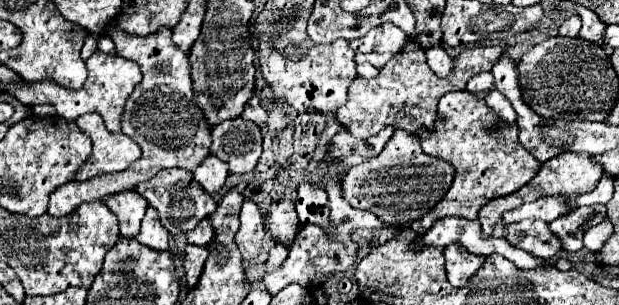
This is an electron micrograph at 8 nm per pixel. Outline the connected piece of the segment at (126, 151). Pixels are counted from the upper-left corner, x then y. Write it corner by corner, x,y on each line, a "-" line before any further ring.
84,114
76,120
76,124
92,140
92,154
80,166
78,174
74,174
76,180
88,180
92,176
126,170
142,156
142,150
134,140
124,134
108,132
102,116
98,114

